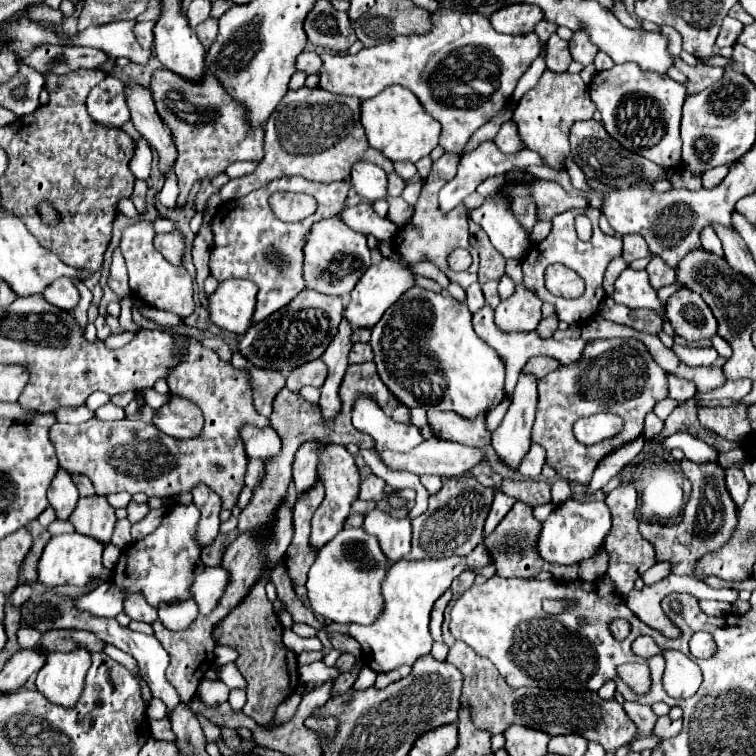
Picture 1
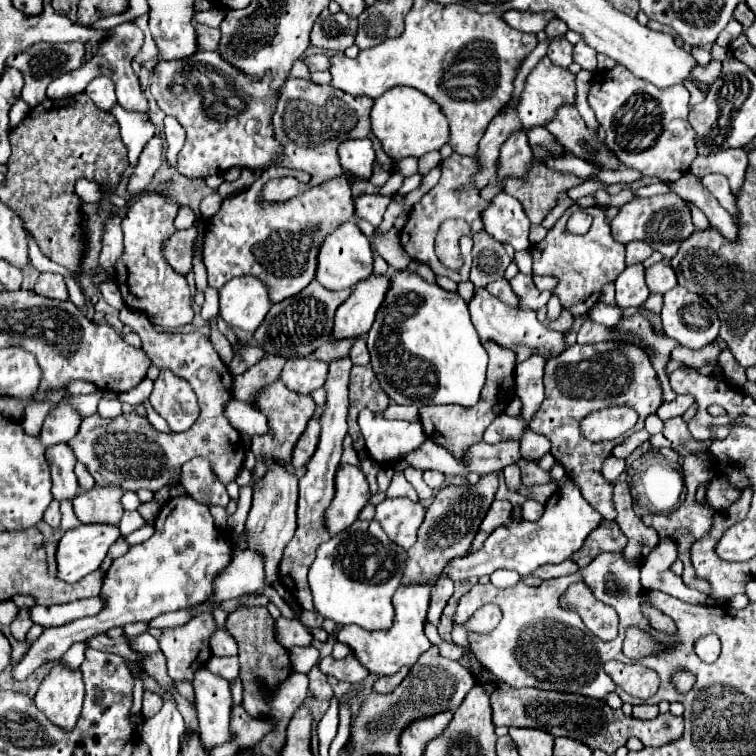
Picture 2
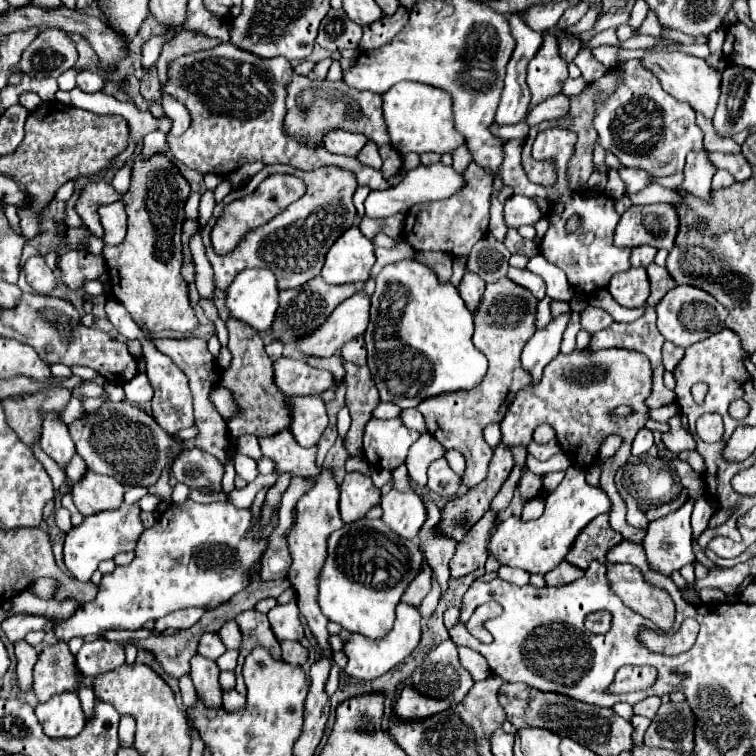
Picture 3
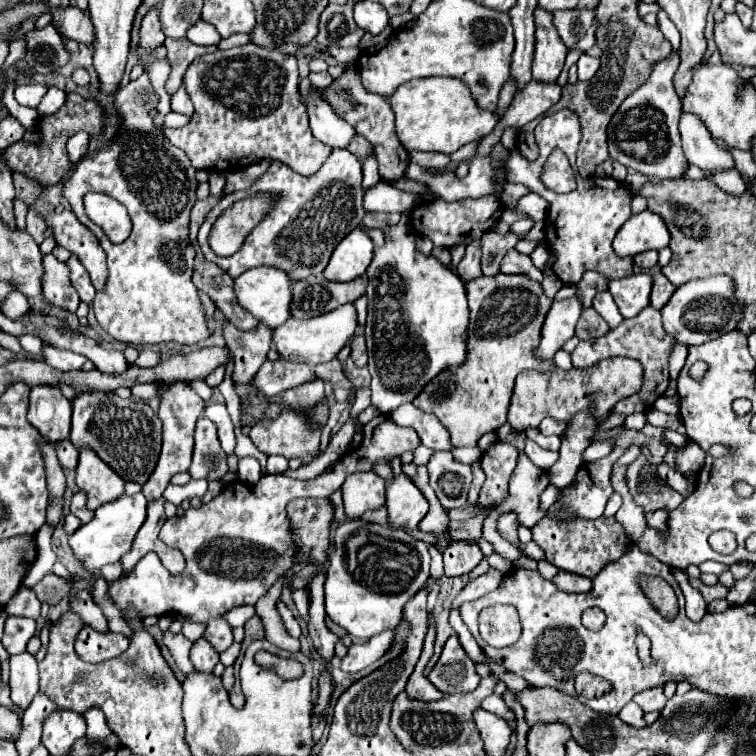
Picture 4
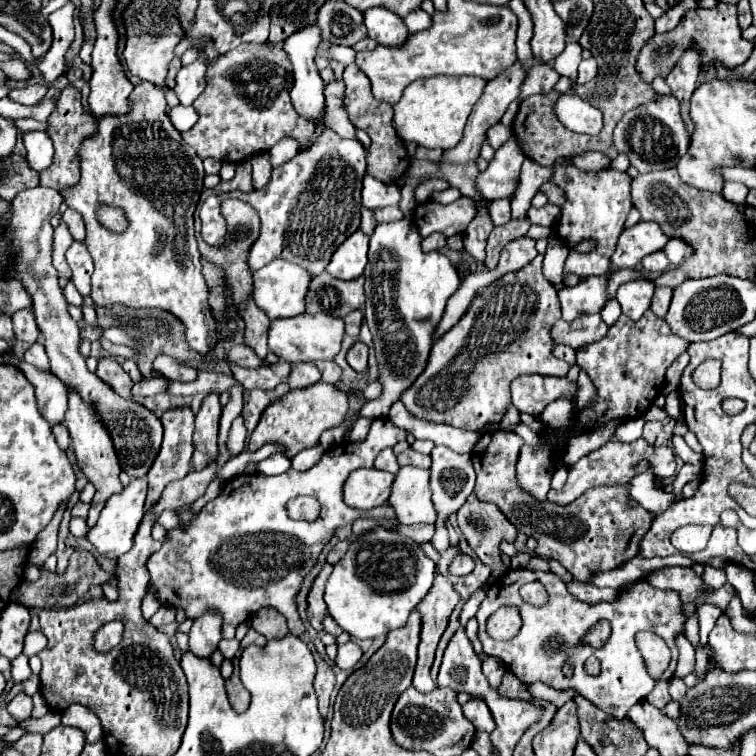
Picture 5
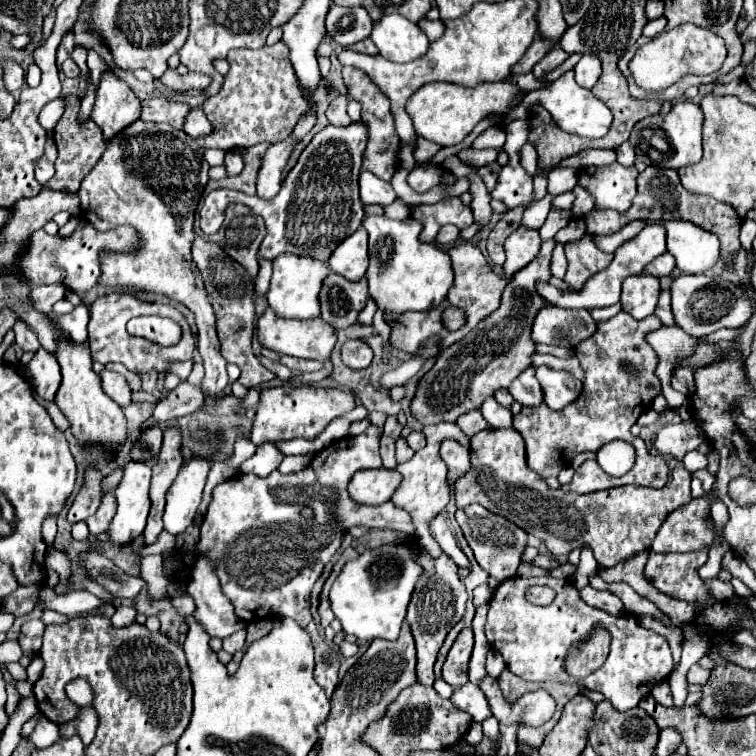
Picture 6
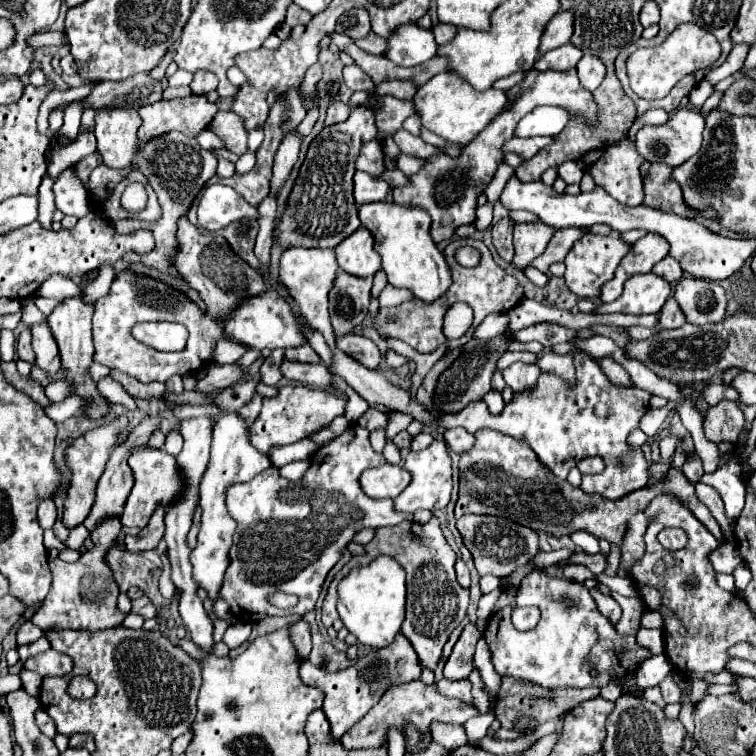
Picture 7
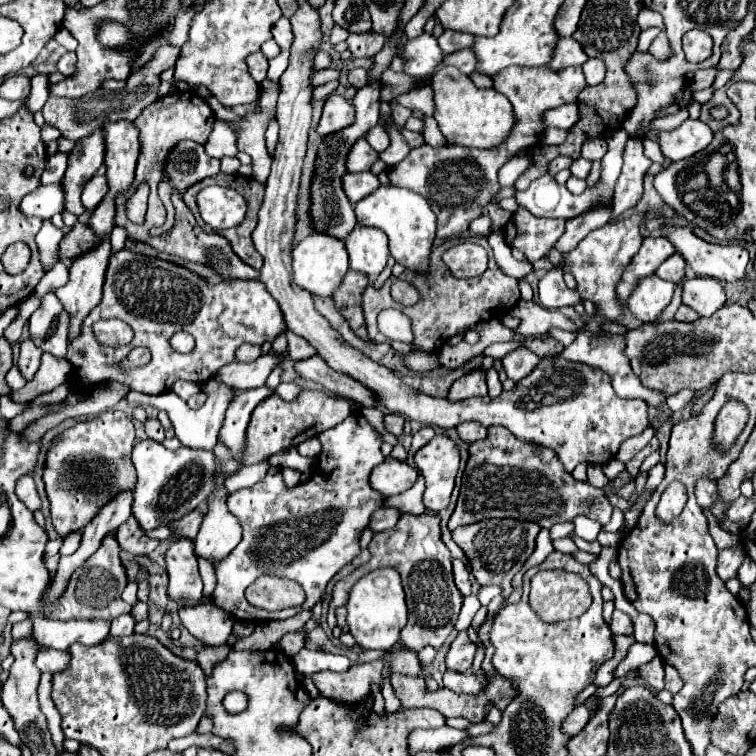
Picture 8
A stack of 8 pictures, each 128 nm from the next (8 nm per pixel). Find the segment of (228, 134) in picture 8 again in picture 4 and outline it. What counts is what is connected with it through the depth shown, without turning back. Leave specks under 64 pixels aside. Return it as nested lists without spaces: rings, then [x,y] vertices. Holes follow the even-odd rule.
[[[172,110],[166,114],[166,126],[168,128],[180,128],[188,122],[190,122],[190,116],[184,116],[184,114],[178,114],[178,112],[172,112]]]

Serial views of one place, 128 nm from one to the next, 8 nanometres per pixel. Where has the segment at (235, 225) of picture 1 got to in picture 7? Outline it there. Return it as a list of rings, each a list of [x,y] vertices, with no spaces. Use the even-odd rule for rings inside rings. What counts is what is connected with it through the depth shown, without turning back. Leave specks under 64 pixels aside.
[[[354,106],[346,122],[326,126],[310,144],[306,160],[314,164],[302,164],[296,178],[294,190],[288,198],[288,208],[280,220],[280,244],[284,248],[304,246],[304,248],[336,248],[344,238],[348,238],[358,226],[358,208],[352,196],[352,176],[356,172],[354,162],[360,148],[378,136],[376,118],[370,106]],[[224,184],[208,186],[198,202],[198,222],[208,232],[218,232],[232,222],[256,216],[258,210],[250,206],[234,188]]]

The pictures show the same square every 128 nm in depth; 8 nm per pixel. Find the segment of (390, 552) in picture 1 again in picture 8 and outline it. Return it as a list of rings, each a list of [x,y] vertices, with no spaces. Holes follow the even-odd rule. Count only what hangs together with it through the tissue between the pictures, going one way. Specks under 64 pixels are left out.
[[[436,434],[414,454],[414,464],[426,478],[425,507],[436,513],[444,510],[450,504],[460,466],[456,442],[446,434]],[[388,508],[388,510],[376,510],[374,514],[372,514],[372,526],[370,526],[370,530],[372,532],[382,532],[382,530],[388,530],[388,528],[394,528],[394,524],[396,524],[396,520],[400,518],[400,512],[398,510],[392,510],[392,508]]]

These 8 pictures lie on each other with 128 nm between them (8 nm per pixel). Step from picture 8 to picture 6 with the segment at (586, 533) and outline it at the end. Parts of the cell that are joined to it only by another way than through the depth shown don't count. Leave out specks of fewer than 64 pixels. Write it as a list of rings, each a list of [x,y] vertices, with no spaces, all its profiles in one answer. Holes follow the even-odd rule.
[[[582,548],[578,572],[574,574],[576,584],[578,584],[578,582],[582,582],[580,586],[588,584],[588,576],[590,576],[590,574],[596,574],[596,570],[598,570],[598,564],[596,564],[596,558],[592,556],[592,550],[590,550],[590,548]]]

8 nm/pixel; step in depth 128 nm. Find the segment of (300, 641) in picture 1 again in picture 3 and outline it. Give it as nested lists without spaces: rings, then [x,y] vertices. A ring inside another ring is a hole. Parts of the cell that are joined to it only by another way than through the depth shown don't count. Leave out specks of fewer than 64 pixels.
[[[296,601],[284,605],[277,604],[267,616],[278,640],[300,640],[304,636]]]

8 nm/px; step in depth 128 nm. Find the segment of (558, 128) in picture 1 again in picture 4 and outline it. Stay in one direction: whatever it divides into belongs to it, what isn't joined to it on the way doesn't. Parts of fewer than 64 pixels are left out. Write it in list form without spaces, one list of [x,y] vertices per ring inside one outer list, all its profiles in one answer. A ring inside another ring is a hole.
[[[536,6],[534,12],[536,24],[536,48],[534,48],[534,62],[532,62],[532,78],[540,82],[556,82],[564,68],[564,60],[568,50],[560,40],[556,26],[552,24],[552,14],[544,8]]]

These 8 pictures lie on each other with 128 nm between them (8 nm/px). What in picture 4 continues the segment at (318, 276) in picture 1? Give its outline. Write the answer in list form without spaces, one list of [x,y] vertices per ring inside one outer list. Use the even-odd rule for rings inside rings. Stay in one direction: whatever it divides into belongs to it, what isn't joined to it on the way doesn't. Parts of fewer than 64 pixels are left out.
[[[356,228],[332,252],[332,258],[324,270],[324,276],[336,282],[354,280],[366,272],[372,260],[372,252],[374,252],[374,246],[370,236],[362,228]]]

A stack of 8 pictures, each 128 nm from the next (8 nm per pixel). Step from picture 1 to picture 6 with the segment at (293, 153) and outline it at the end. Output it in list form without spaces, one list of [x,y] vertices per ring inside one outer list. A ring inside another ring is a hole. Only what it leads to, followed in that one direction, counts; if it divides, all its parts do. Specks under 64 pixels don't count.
[[[344,66],[342,76],[344,76],[344,84],[348,88],[350,98],[362,102],[362,120],[370,128],[370,140],[368,140],[368,146],[364,150],[362,168],[376,174],[382,180],[390,180],[394,170],[400,166],[400,160],[398,160],[400,138],[398,138],[396,128],[394,128],[394,116],[392,116],[392,110],[390,110],[390,100],[380,92],[380,88],[376,88],[376,84],[370,80],[370,76],[364,74],[360,68]]]

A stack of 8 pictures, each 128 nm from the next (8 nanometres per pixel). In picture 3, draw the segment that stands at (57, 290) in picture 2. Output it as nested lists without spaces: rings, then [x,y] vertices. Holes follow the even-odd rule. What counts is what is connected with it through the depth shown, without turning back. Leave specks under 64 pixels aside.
[[[40,254],[30,256],[26,262],[22,262],[22,270],[24,270],[26,282],[38,294],[46,294],[56,286],[56,274],[46,266],[46,262],[44,262],[44,258]]]

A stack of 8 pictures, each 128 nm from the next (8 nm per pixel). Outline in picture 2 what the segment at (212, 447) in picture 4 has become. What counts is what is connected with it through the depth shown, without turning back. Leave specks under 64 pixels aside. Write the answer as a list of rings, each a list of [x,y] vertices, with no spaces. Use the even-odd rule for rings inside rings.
[[[196,456],[180,468],[180,484],[194,500],[204,504],[226,506],[230,500],[226,486],[216,478],[208,458],[204,456]]]

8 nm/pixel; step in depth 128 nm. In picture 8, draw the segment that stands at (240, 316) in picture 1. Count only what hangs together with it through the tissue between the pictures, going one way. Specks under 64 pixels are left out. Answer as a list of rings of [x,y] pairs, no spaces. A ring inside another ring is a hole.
[[[324,232],[310,234],[294,248],[292,270],[294,270],[294,282],[300,288],[318,296],[330,296],[340,286],[344,274],[348,272],[348,252],[344,248],[344,240],[336,240],[334,236],[328,236]]]

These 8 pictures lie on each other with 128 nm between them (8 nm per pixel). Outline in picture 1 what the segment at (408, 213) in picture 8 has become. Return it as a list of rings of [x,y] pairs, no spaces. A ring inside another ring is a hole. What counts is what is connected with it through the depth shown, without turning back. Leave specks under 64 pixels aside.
[[[412,286],[404,292],[392,308],[384,312],[376,326],[372,326],[370,346],[374,352],[374,364],[378,368],[380,380],[386,388],[408,408],[436,408],[452,410],[464,418],[476,418],[478,414],[488,414],[494,406],[504,400],[504,362],[484,340],[480,340],[472,328],[472,312],[464,302],[454,300],[448,294],[438,294]]]

